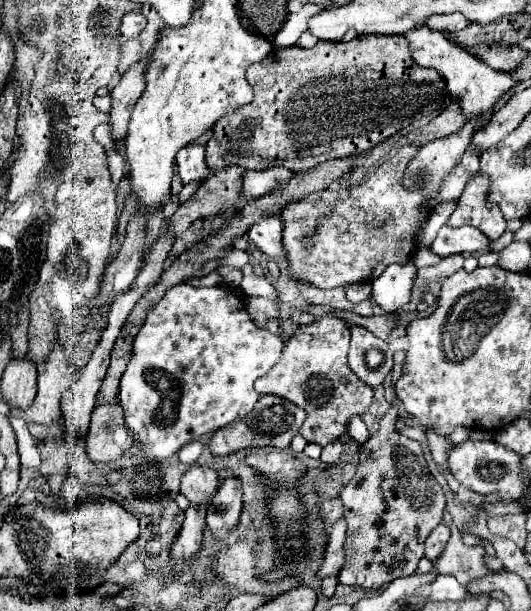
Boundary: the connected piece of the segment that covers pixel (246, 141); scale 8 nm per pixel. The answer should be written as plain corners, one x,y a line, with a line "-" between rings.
361,34
361,36
355,36
351,42
319,40
313,48
299,48
299,46
275,48
261,62
255,62
255,64
247,66
247,82
253,84
255,100
251,104
247,104
247,108
239,108
239,112
219,120
219,124
215,124
215,128
213,128
213,138
205,146
207,148
205,160
207,160
207,166
211,170
223,170
227,166
241,166
245,170
267,170
271,166
283,166
291,172
305,172
305,170
311,170
311,168
315,168
315,166
319,166
327,160
357,156
357,154
385,142
389,136
407,128
411,122
415,122
423,116
429,116
437,110
435,108
435,82
429,82
429,68
423,68
423,66
415,64
415,60
411,60
411,48
409,48
407,40
403,36
397,36
397,34
389,34
389,36
385,36
385,34
379,34
379,36

